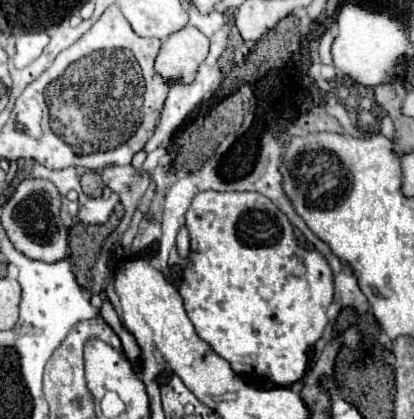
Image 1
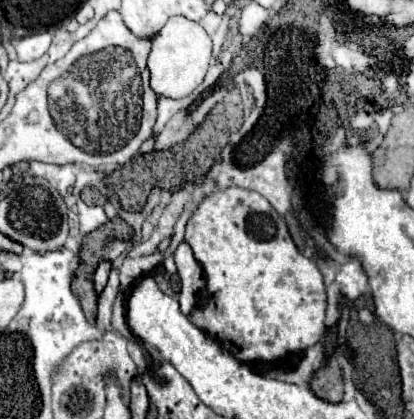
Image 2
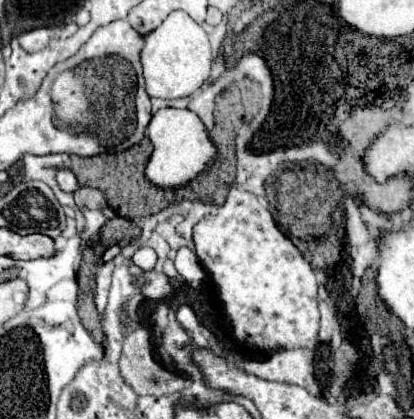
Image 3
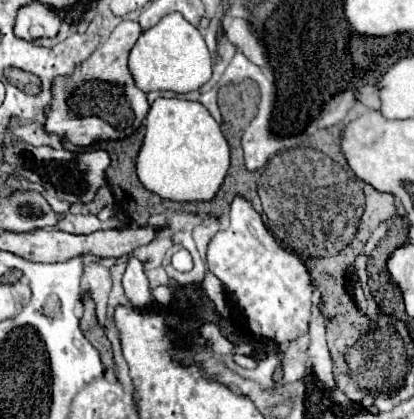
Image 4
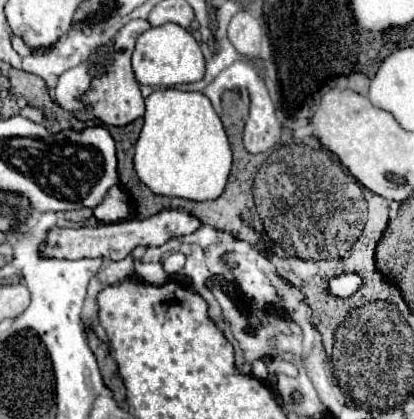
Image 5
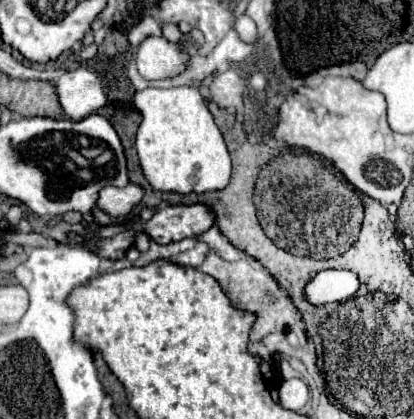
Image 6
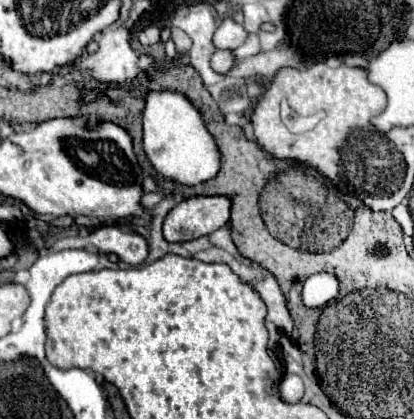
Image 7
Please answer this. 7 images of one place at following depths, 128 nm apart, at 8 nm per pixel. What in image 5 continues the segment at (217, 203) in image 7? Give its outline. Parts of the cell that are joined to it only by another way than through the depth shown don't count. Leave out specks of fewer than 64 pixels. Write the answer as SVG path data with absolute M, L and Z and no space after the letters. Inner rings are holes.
M164 210L144 220L122 220L114 224L100 224L96 228L90 228L90 226L50 228L46 234L46 242L40 244L40 256L42 258L66 258L66 260L76 260L76 258L122 260L136 246L160 246L174 236L192 234L198 228L200 228L200 220L196 220L192 214L186 214L182 210Z

